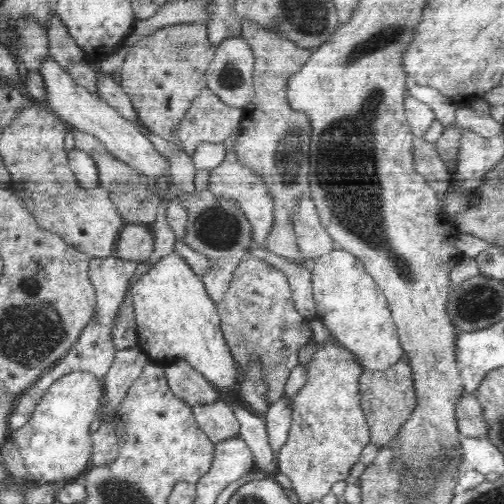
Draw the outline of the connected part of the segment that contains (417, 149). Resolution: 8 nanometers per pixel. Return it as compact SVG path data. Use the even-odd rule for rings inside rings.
M422 138L413 141L413 159L416 172L425 180L448 180L448 168L436 151L436 145Z

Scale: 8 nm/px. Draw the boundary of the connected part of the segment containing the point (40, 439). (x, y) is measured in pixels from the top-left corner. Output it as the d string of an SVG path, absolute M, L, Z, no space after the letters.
M72 371L52 383L48 392L36 405L31 419L18 430L11 430L10 440L18 447L22 455L25 467L30 476L39 483L58 482L60 480L72 480L82 476L88 469L92 454L92 437L90 426L96 421L100 404L104 400L104 382L88 371Z

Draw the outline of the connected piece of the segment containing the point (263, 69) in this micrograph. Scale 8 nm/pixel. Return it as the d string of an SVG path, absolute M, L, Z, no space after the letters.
M244 19L241 24L241 34L248 45L252 48L255 57L253 84L256 90L255 96L251 102L244 107L243 120L241 121L241 131L235 144L235 153L237 161L242 166L247 166L256 176L259 176L264 185L268 188L268 193L274 197L273 208L277 208L273 214L273 224L266 237L267 248L270 252L284 257L290 262L296 264L306 264L306 258L301 256L297 238L294 232L294 223L292 223L292 214L298 210L298 201L304 196L311 195L309 189L309 164L308 152L310 150L310 134L312 126L310 120L302 114L296 112L290 107L287 94L288 80L304 66L310 58L311 49L304 49L287 38L284 38L274 31L262 27L256 21Z

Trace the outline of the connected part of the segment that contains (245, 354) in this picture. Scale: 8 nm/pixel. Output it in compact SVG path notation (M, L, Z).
M248 254L236 267L223 299L217 302L221 330L234 361L245 375L248 361L260 361L268 385L270 404L280 400L291 370L298 366L300 347L312 342L309 321L294 307L288 279L282 271L260 258Z

